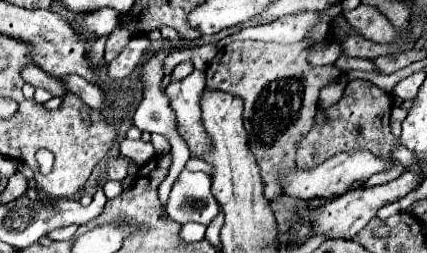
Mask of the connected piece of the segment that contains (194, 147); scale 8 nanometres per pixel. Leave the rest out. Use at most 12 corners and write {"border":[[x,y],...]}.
{"border":[[194,71],[166,87],[176,131],[192,157],[212,143],[202,125],[204,73]]}

